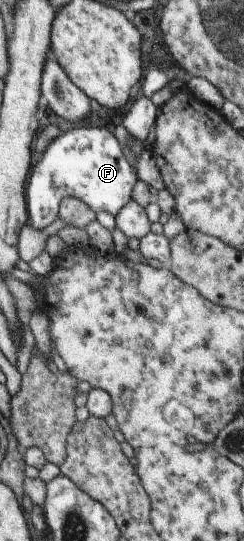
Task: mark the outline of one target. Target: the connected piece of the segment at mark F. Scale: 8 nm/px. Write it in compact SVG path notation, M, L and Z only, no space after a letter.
M81 127L58 135L41 153L41 159L33 165L25 185L27 221L33 229L43 229L58 217L59 203L66 197L81 199L93 213L105 211L115 219L119 209L130 200L130 193L138 177L123 155L115 136L105 128Z

